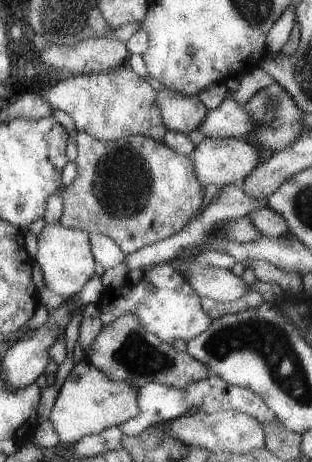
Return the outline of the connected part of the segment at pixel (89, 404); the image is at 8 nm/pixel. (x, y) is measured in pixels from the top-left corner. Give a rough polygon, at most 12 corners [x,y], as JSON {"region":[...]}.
{"region":[[84,359],[50,410],[60,441],[118,427],[138,390]]}

